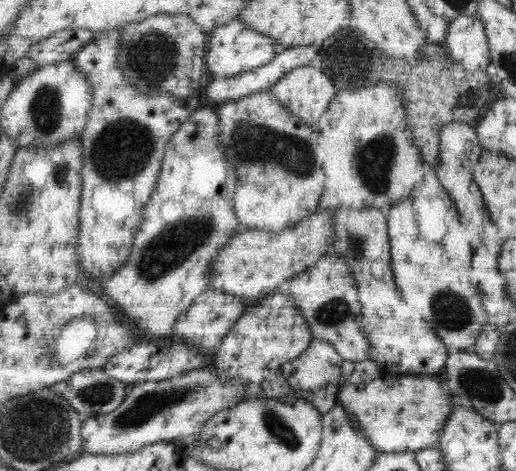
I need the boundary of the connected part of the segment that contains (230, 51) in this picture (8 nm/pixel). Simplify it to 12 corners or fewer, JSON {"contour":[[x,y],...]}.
{"contour":[[232,19],[208,33],[207,76],[228,79],[274,59],[269,37]]}

